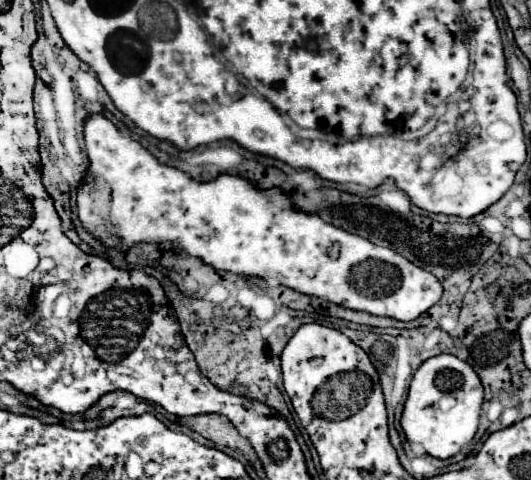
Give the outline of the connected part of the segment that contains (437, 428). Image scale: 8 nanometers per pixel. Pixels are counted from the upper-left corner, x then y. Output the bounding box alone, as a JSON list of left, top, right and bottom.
[401,354,483,460]

